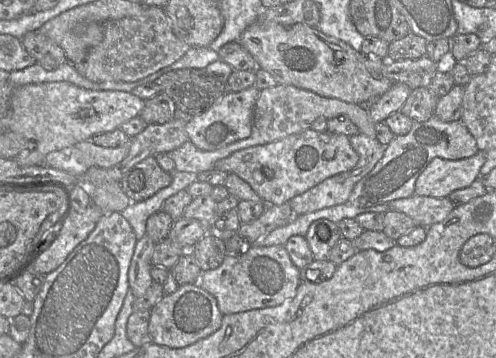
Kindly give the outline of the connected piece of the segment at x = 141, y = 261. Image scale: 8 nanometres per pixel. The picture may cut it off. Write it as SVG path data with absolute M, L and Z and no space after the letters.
M148 235L137 240L128 271L129 288L135 297L142 296L154 281L150 271L155 243Z

